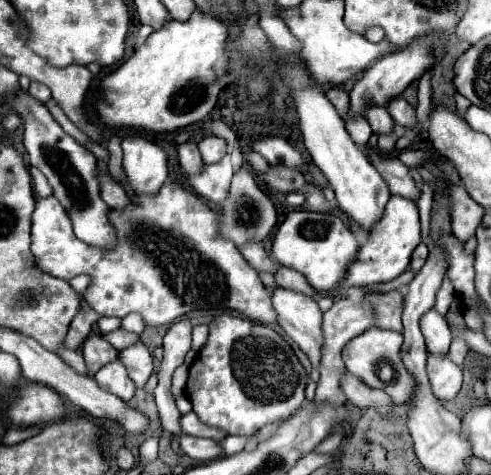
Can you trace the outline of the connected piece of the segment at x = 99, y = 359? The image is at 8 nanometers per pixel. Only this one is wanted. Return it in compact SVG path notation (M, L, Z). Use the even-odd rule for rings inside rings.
M92 333L84 341L82 353L84 353L84 361L90 375L96 375L104 365L112 363L118 355L118 351L112 345L108 345L106 339L102 339L102 335L96 335L96 333Z

